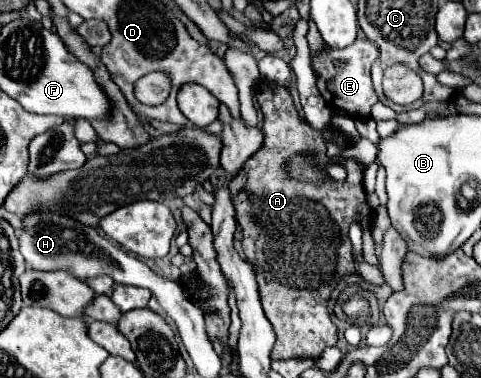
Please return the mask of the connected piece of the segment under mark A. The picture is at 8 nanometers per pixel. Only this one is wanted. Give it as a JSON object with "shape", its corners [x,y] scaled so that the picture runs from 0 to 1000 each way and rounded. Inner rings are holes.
{"shape":[[[534,214],[530,225],[530,262],[547,294],[547,389],[526,405],[509,437],[501,442],[501,458],[514,463],[505,505],[489,516],[489,579],[493,595],[509,611],[505,622],[526,632],[526,701],[534,717],[534,749],[538,749],[538,786],[551,823],[551,839],[572,870],[576,902],[568,918],[568,950],[601,950],[601,944],[667,944],[667,934],[680,918],[701,913],[701,865],[688,849],[688,833],[680,828],[680,802],[688,791],[692,765],[701,759],[705,733],[738,722],[738,685],[730,669],[730,638],[726,638],[726,601],[730,590],[746,590],[759,563],[767,579],[767,601],[775,606],[775,553],[763,548],[763,511],[755,495],[755,458],[759,437],[751,437],[738,415],[680,415],[680,368],[696,378],[709,394],[730,389],[730,373],[709,347],[680,336],[676,347],[651,341],[638,320],[630,320],[609,278],[609,257],[597,230],[559,220],[559,214]],[[634,410],[651,426],[651,442],[659,452],[676,452],[684,437],[713,437],[721,452],[717,479],[701,479],[676,458],[676,468],[659,484],[609,474],[601,463],[601,421]]]}

